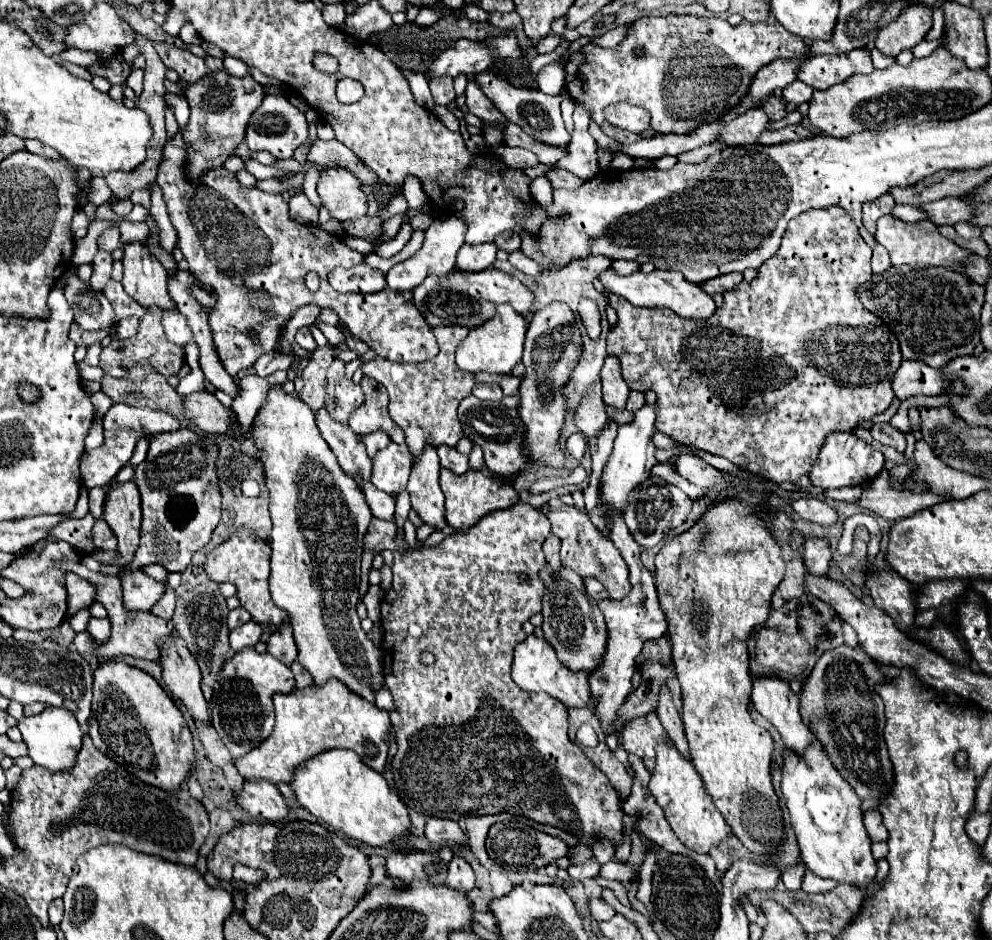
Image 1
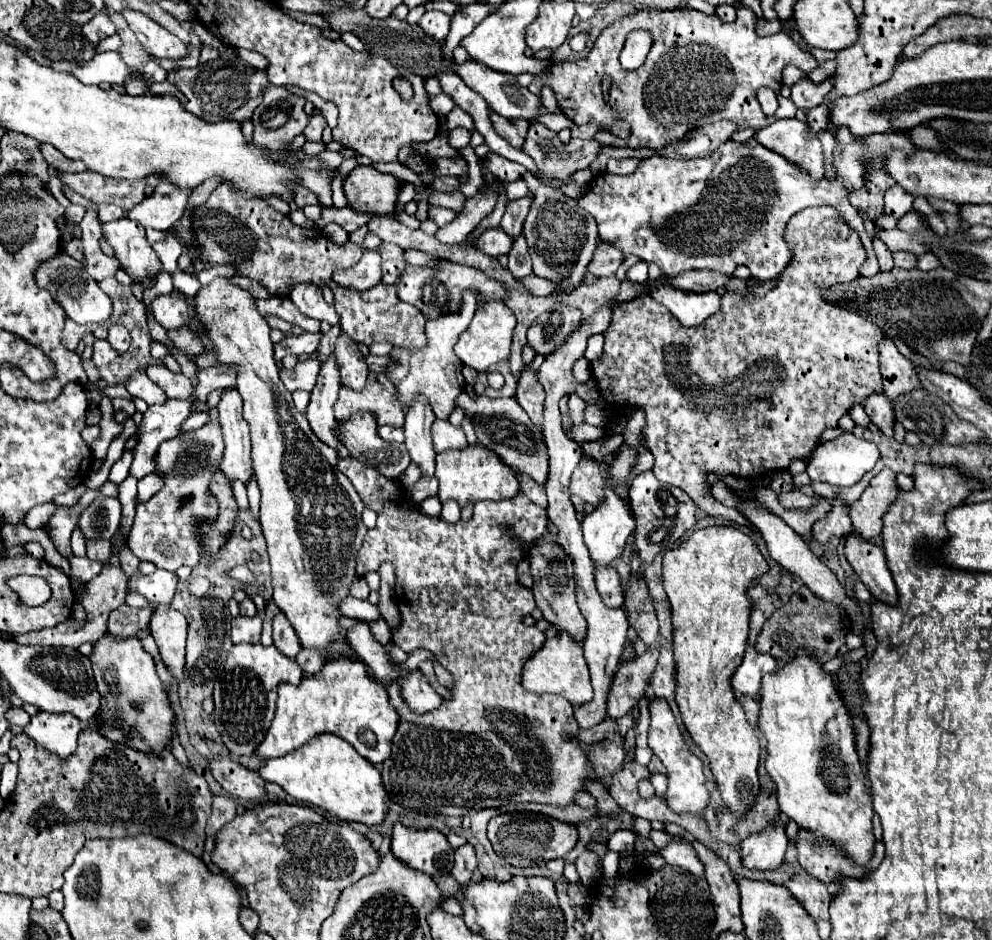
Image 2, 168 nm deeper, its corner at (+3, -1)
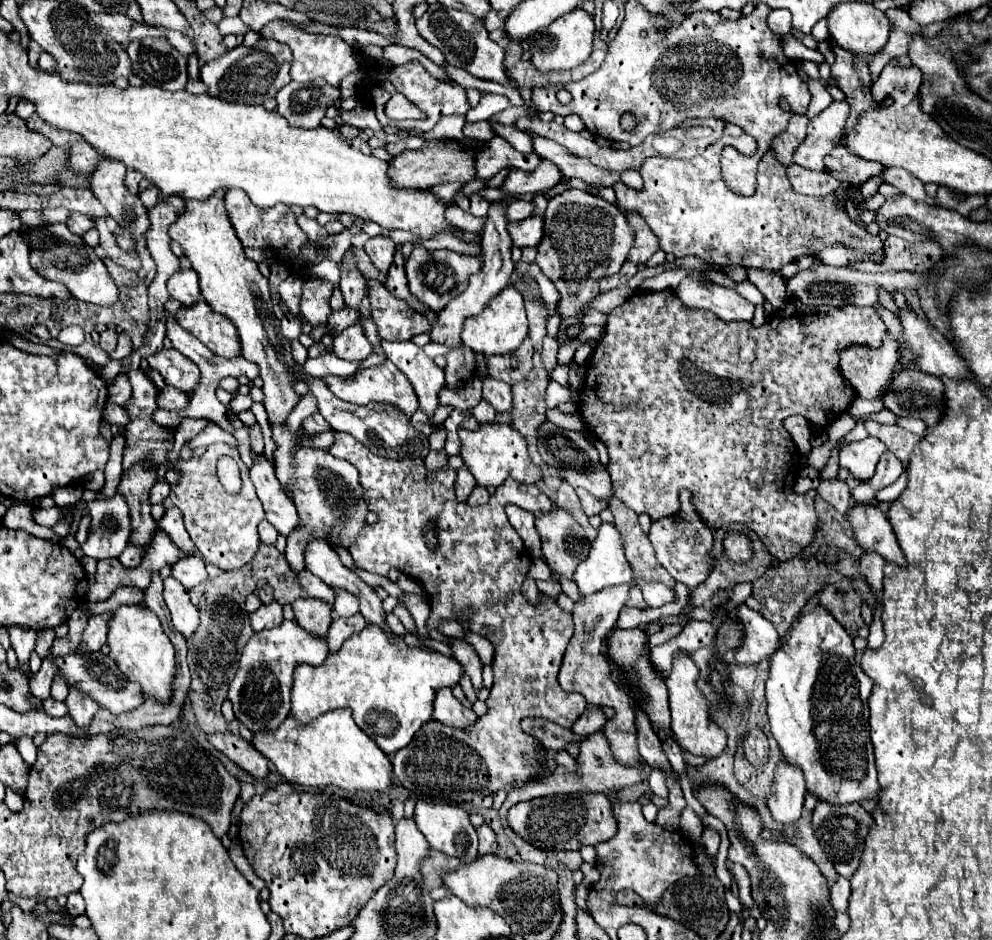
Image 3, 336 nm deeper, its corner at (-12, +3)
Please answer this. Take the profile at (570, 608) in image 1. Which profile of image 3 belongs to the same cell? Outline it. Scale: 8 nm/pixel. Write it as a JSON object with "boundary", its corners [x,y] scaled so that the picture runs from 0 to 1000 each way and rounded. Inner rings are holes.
{"boundary":[[[567,541],[548,546],[540,552],[540,563],[546,573],[546,590],[554,603],[556,616],[579,616],[579,607],[595,586],[595,576],[589,563]]]}

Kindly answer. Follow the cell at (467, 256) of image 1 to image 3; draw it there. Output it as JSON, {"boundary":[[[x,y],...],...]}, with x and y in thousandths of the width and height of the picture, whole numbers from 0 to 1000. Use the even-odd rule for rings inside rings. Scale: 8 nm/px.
{"boundary":[[[532,231],[522,237],[512,239],[512,248],[516,252],[518,263],[540,263],[544,259],[546,248],[546,231]]]}

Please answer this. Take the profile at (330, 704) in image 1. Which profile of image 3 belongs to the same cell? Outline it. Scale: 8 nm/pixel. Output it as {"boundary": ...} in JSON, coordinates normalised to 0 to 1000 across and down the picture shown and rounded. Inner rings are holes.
{"boundary":[[[369,665],[343,688],[343,695],[329,699],[327,707],[319,712],[302,707],[298,712],[292,761],[308,771],[325,759],[351,752],[359,771],[389,803],[395,803],[415,788],[427,767],[435,765],[438,737],[444,731],[458,731],[466,718],[468,712],[460,701],[413,690],[405,680],[395,686],[383,669]]]}

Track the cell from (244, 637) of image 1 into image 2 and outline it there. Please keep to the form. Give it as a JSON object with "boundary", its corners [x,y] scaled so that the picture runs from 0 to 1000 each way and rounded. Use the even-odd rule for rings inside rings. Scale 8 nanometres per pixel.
{"boundary":[[[237,656],[233,680],[235,684],[259,684],[263,678],[263,656]]]}

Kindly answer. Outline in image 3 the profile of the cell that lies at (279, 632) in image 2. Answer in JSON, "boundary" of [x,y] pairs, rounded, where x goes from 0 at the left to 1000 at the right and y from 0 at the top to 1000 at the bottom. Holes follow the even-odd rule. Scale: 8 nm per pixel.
{"boundary":[[[300,637],[294,641],[294,648],[296,648],[298,663],[302,663],[306,671],[327,680],[327,673],[331,673],[331,665],[335,661],[333,656],[335,644],[323,637]]]}

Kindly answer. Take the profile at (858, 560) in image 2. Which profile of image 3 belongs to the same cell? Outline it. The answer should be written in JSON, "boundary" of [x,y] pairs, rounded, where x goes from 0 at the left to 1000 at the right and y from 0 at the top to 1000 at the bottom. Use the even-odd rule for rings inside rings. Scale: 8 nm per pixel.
{"boundary":[[[861,537],[855,554],[859,556],[861,571],[871,588],[885,588],[891,597],[913,603],[911,588],[901,571],[901,565],[891,544],[887,544],[883,537]]]}

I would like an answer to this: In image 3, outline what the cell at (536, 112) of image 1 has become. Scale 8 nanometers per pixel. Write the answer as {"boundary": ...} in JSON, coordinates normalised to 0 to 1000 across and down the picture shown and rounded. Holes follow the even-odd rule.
{"boundary":[[[433,7],[423,20],[419,20],[421,35],[442,50],[448,59],[450,65],[458,71],[466,71],[468,76],[476,78],[482,84],[488,86],[498,86],[508,93],[522,95],[522,88],[512,80],[512,73],[508,69],[508,52],[492,41],[492,33],[488,29],[488,22],[480,22],[474,14],[462,12],[462,10],[452,10],[452,7]]]}

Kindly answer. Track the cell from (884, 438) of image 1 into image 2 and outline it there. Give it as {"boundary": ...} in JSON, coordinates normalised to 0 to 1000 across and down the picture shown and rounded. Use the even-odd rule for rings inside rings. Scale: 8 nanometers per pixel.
{"boundary":[[[890,416],[888,418],[880,418],[878,422],[874,422],[870,433],[872,433],[872,439],[876,441],[878,450],[882,450],[888,456],[888,461],[898,465],[900,463],[902,444],[900,444],[900,435],[898,435],[898,429],[892,422],[892,418]]]}

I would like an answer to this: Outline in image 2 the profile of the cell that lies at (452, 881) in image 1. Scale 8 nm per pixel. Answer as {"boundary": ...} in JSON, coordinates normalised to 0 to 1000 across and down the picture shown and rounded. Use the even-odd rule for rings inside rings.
{"boundary":[[[473,897],[465,899],[459,905],[459,920],[455,924],[455,931],[463,937],[463,941],[471,941],[471,937],[475,937],[475,931],[481,922],[481,914],[479,914],[479,905]]]}

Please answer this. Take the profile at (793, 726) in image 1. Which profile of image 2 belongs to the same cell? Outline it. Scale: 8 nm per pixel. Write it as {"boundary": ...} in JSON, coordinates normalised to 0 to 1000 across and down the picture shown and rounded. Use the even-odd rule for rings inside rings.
{"boundary":[[[753,686],[749,703],[737,720],[737,729],[741,735],[765,744],[767,720],[781,712],[783,712],[783,703],[779,701],[777,695],[765,695],[761,686]]]}

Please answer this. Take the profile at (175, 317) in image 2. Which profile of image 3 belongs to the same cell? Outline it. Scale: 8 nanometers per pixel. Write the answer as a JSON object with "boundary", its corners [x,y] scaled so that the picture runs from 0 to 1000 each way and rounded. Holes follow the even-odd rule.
{"boundary":[[[181,286],[177,295],[171,295],[169,312],[173,318],[181,320],[183,327],[194,327],[202,318],[202,303],[198,290],[194,286]]]}

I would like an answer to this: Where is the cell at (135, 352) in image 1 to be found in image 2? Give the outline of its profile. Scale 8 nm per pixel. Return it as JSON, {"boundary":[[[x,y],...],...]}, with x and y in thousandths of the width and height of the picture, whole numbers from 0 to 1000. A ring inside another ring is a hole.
{"boundary":[[[96,361],[96,365],[94,365],[94,386],[96,386],[98,390],[110,388],[110,384],[116,384],[118,378],[120,378],[120,376],[114,373],[114,369],[112,369],[108,363]]]}

